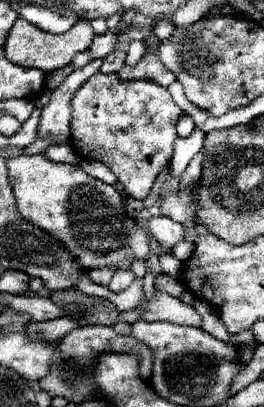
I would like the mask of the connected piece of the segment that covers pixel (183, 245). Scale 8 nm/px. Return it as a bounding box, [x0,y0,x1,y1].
[172,240,194,261]

